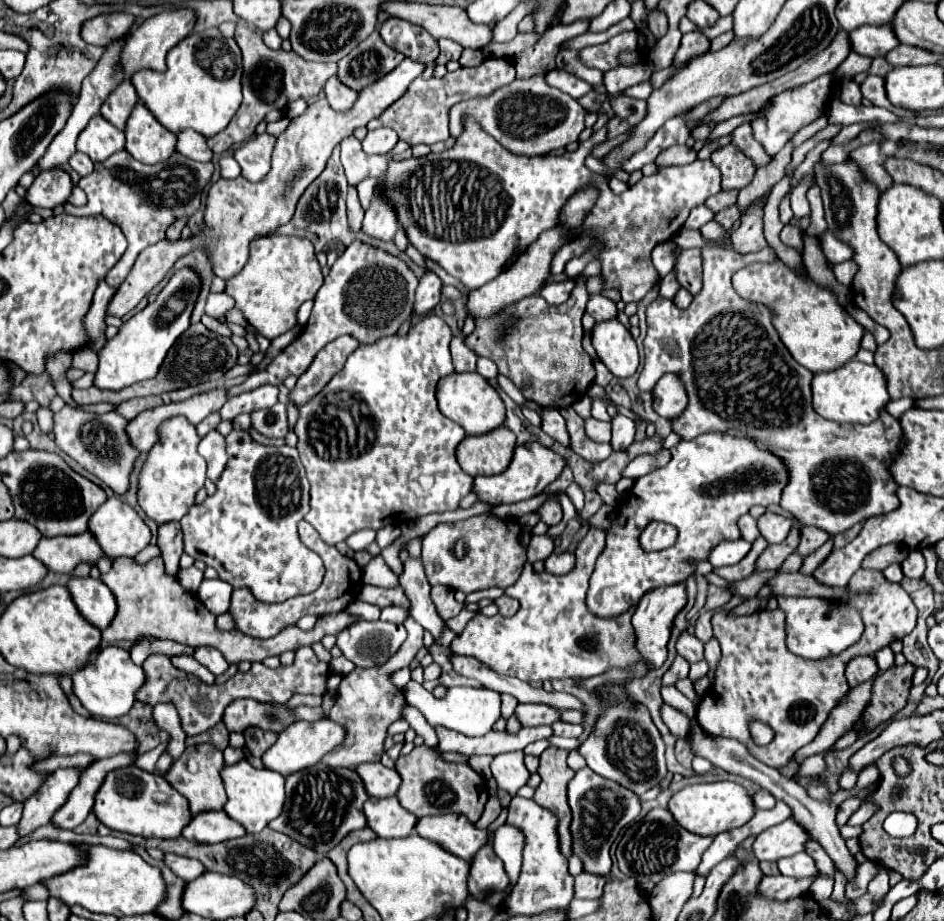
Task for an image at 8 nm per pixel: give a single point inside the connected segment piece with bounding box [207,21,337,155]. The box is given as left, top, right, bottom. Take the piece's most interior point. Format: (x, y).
(271, 79)

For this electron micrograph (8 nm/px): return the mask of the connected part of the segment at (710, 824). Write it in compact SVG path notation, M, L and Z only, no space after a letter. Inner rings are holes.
M719 781L719 783L705 783L705 785L687 785L677 791L669 801L669 811L673 813L675 821L697 835L715 837L719 833L731 831L735 827L743 827L755 815L753 797L747 793L745 787L733 781Z

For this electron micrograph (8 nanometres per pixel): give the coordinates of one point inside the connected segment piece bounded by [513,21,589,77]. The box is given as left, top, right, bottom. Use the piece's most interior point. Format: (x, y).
(540, 58)

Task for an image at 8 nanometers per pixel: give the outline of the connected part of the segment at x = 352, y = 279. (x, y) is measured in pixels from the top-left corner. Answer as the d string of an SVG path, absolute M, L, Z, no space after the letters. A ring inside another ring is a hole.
M353 241L345 253L335 261L335 265L331 267L329 275L325 277L321 289L317 291L317 297L315 297L315 307L313 307L313 313L309 317L309 323L307 327L303 327L299 339L295 339L291 345L287 345L277 357L273 357L273 361L263 369L263 371L257 371L253 375L249 375L245 379L245 383L241 385L235 385L229 389L229 397L233 395L239 395L243 391L251 391L251 389L257 389L261 385L281 385L289 375L303 375L309 365L313 363L315 355L333 339L341 337L341 335L351 335L355 337L359 343L375 343L377 339L381 337L387 337L387 335L395 335L397 329L401 327L401 323L405 319L411 317L413 313L413 301L415 301L415 289L417 289L419 281L417 277L413 275L413 271L399 259L399 257L393 257L381 249L373 249L361 241Z

